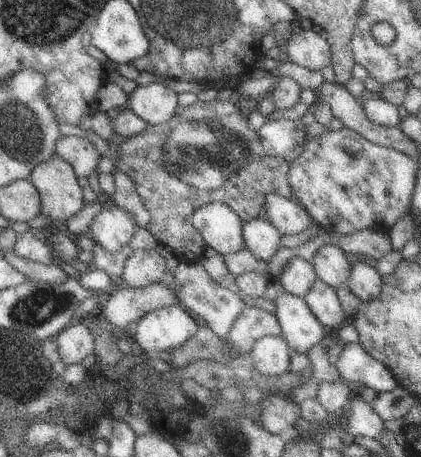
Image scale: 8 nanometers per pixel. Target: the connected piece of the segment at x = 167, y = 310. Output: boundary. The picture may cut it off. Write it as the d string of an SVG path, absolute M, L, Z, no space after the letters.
M178 305L171 307L162 307L161 309L149 312L144 318L141 318L134 324L135 339L142 350L157 355L162 351L173 351L180 347L186 340L190 340L198 332L198 323L190 316L188 311L182 310Z

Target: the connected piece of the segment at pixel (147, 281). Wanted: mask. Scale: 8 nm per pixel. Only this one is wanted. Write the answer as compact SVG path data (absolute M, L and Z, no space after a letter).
M136 249L126 259L119 284L130 289L144 288L160 283L166 271L166 260L157 250Z

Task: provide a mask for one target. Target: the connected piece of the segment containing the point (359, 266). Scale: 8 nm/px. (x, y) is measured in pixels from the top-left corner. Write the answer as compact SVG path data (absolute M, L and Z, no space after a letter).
M357 262L351 267L350 276L345 280L345 283L358 298L367 301L380 294L382 277L373 265L367 262Z

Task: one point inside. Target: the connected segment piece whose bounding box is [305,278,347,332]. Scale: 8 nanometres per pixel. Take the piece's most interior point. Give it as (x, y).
(322, 299)

